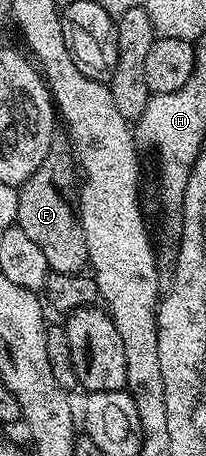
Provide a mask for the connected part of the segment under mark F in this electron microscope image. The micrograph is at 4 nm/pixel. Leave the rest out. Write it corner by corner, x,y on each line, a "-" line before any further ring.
63,137
52,138
45,161
41,161
33,177
26,179
19,187
17,226
25,229
25,234
41,249
41,253
45,253
45,261
51,271
77,275
88,266
88,262
85,233
79,224
77,207
72,199
75,175
77,183
77,164
70,142

